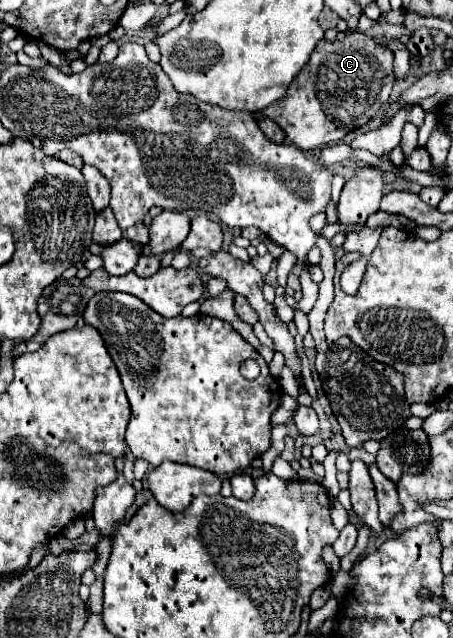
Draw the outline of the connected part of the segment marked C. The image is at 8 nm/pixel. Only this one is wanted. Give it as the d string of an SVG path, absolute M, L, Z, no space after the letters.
M351 32L345 40L321 40L289 86L287 98L261 110L261 116L271 118L297 148L323 148L367 124L389 100L393 78L393 52L371 36Z

